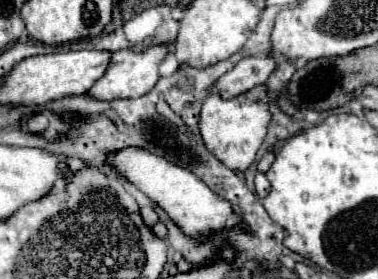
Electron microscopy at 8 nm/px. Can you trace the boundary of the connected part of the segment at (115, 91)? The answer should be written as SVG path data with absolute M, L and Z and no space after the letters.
M156 43L146 47L144 51L136 53L132 49L120 49L112 55L110 67L104 73L102 79L98 79L94 83L94 87L88 91L92 97L102 99L102 101L112 101L112 99L124 99L124 97L140 97L148 91L152 91L152 87L158 83L160 79L160 65L162 61L168 57L168 53L172 53L174 43Z

